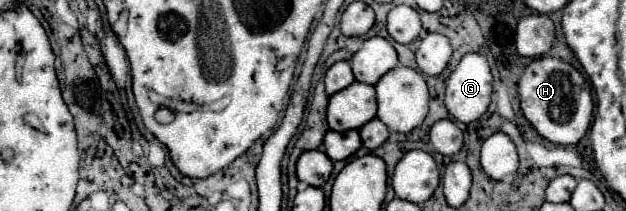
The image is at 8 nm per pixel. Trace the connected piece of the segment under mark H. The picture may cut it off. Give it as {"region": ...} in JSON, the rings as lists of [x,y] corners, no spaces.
{"region":[[[537,58],[525,68],[519,80],[519,98],[523,116],[543,138],[553,144],[577,144],[585,136],[593,118],[591,86],[577,68],[557,58]]]}

